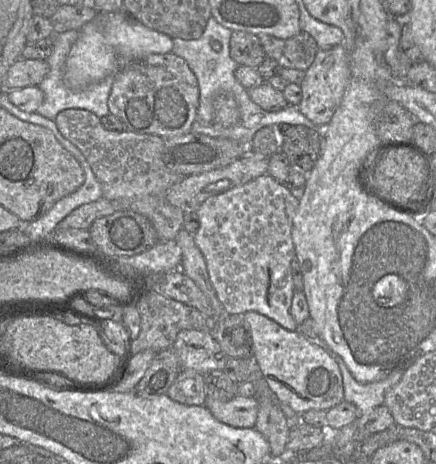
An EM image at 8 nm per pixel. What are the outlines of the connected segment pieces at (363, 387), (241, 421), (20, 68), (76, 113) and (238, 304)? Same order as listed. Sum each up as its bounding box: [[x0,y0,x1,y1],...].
[[331,353,405,415],[204,395,259,428],[3,58,49,90],[54,108,185,241],[194,174,299,331]]

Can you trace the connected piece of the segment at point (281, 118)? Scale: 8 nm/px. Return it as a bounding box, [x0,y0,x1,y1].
[172,16,323,144]

